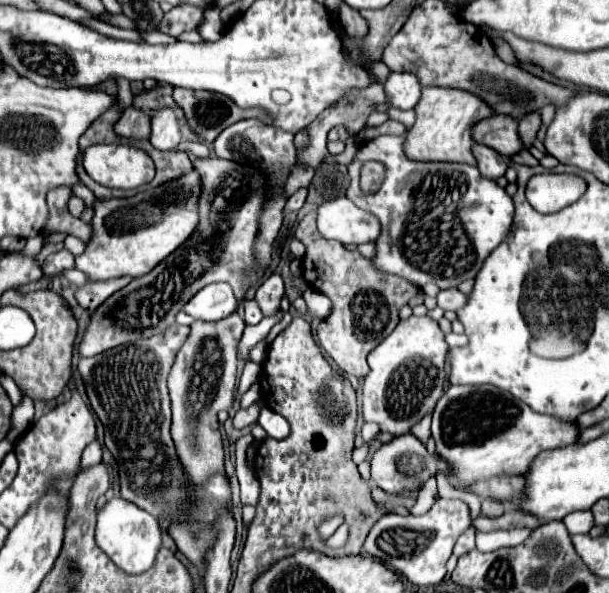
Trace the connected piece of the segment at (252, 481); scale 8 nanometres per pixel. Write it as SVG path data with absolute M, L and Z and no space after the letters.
M240 437L236 443L236 475L240 481L242 505L256 505L260 495L260 485L254 471L246 463L246 447L252 443L252 437Z

